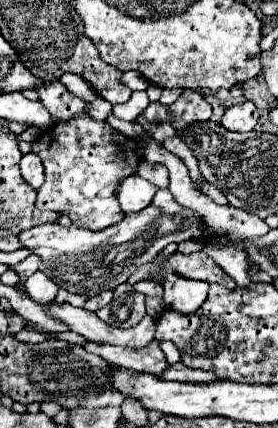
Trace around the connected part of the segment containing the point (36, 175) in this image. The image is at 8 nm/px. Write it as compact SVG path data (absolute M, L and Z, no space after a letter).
M35 153L23 155L21 175L33 189L39 189L43 185L43 165L41 165L41 159Z

